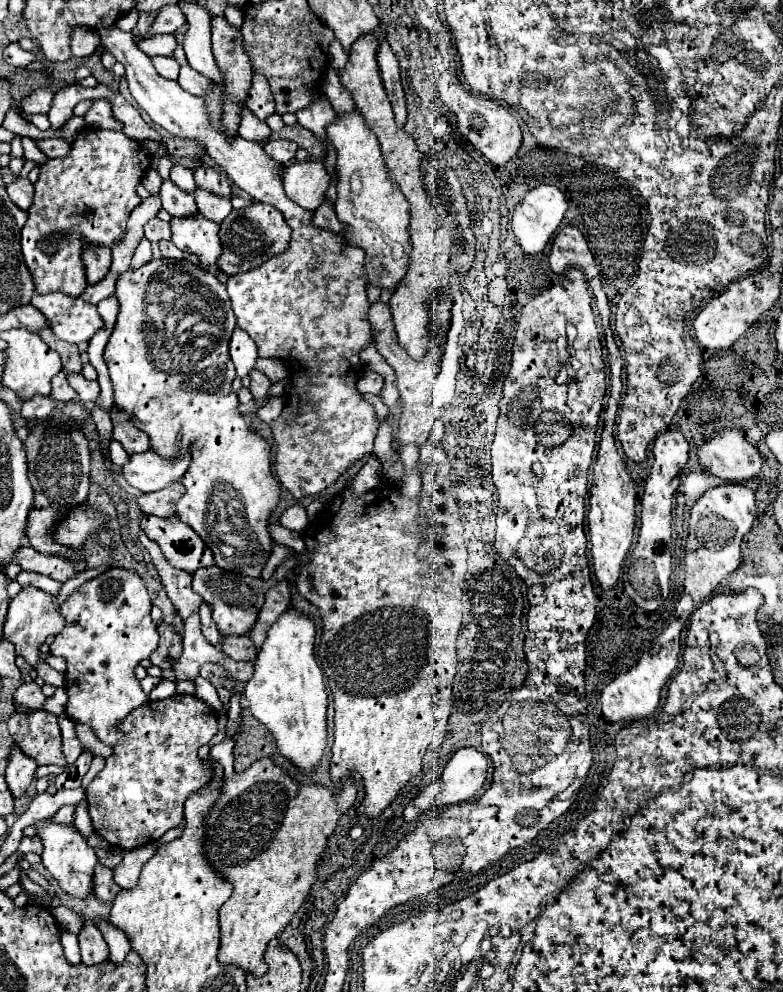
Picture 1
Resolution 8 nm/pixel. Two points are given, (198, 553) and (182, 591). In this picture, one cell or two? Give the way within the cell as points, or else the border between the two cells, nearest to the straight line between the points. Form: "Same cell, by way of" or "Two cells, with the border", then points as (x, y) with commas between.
Two cells, with the border (141, 529), (150, 540), (154, 540), (160, 546), (164, 556), (176, 568), (189, 572), (192, 575)

